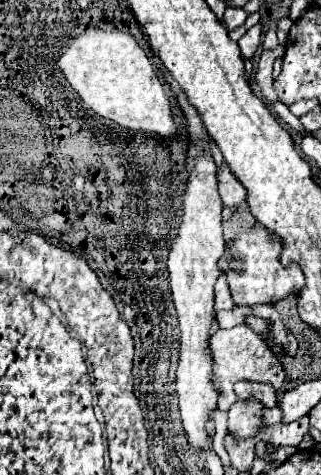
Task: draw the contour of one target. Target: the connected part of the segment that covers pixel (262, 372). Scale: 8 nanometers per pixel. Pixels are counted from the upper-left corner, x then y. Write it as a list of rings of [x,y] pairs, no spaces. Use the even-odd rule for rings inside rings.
[[[239,324],[229,330],[217,330],[209,340],[209,348],[213,358],[213,384],[219,392],[219,402],[217,402],[219,410],[229,410],[229,406],[237,402],[233,386],[239,380],[251,380],[251,382],[277,380],[274,384],[278,383],[278,389],[283,389],[285,375],[281,360],[269,346],[265,346],[263,338],[257,336],[249,326]]]

